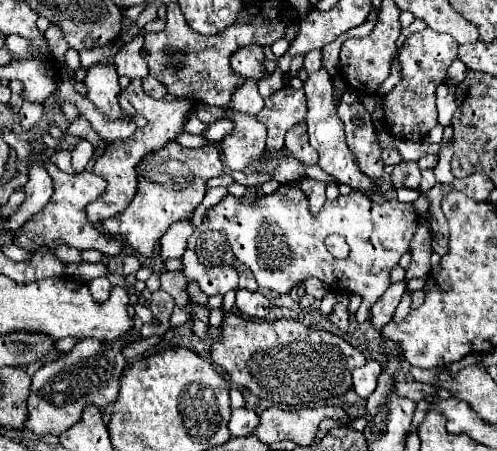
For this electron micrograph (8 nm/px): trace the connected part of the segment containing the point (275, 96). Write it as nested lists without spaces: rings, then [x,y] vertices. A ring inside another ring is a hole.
[[[290,85],[282,87],[280,91],[272,93],[266,99],[264,109],[256,115],[258,121],[262,121],[266,125],[268,131],[268,139],[266,139],[266,153],[268,159],[266,163],[270,163],[270,157],[284,147],[284,137],[286,133],[298,125],[306,121],[306,97],[302,89],[294,89]]]

